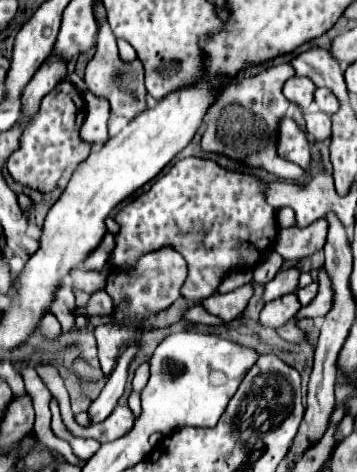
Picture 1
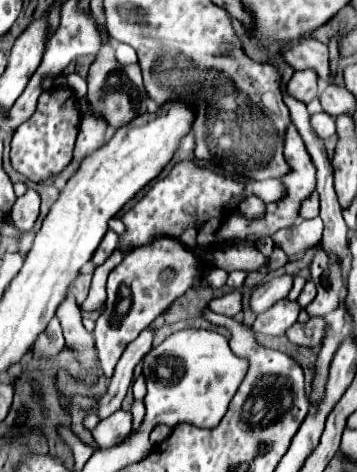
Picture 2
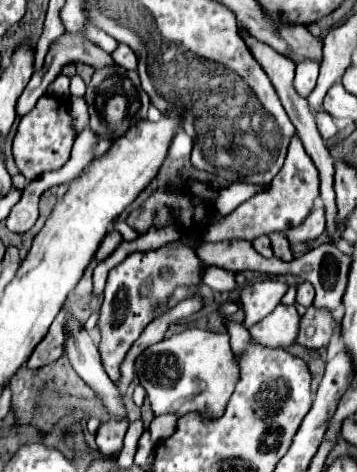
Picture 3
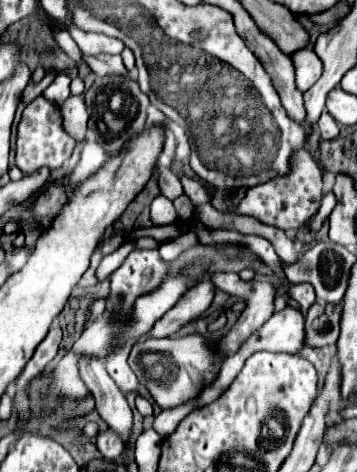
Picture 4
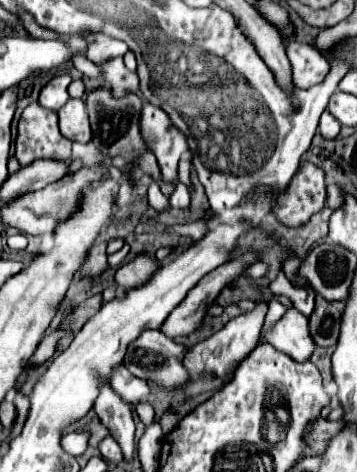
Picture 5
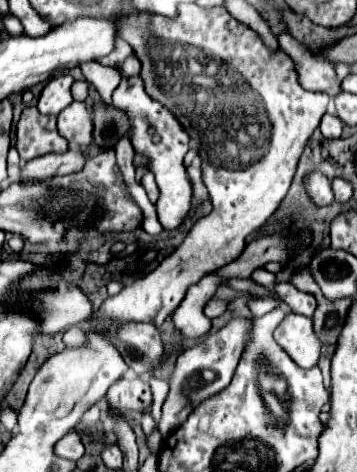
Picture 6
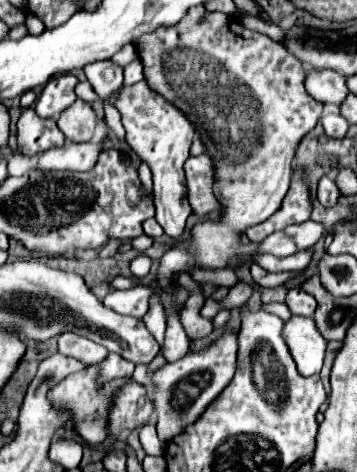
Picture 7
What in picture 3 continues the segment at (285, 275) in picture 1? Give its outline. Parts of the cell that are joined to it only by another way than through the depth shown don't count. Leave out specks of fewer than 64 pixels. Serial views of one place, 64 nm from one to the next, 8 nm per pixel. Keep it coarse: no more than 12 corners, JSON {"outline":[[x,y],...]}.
{"outline":[[254,282],[240,290],[244,326],[268,316],[288,284]]}

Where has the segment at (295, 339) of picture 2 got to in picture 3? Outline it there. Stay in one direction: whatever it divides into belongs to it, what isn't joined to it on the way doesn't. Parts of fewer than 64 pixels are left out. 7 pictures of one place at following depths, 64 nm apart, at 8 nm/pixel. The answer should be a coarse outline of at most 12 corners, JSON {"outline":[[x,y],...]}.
{"outline":[[308,308],[296,342],[324,348],[334,332],[330,312]]}

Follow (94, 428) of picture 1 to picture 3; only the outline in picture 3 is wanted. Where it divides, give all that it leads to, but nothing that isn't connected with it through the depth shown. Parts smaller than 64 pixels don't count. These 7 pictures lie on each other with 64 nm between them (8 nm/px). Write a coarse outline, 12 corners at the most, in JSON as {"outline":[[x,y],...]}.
{"outline":[[110,418],[96,432],[98,450],[112,456],[122,450],[128,418]]}

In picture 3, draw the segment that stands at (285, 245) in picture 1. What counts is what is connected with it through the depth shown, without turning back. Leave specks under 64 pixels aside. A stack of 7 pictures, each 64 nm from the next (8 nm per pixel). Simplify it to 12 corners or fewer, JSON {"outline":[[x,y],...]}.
{"outline":[[316,208],[300,226],[286,230],[290,246],[318,238],[326,226]]}

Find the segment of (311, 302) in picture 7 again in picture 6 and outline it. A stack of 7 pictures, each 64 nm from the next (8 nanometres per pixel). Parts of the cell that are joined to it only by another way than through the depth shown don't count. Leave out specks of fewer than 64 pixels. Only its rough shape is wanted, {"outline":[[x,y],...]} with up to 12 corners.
{"outline":[[276,282],[276,294],[292,312],[312,316],[316,300],[290,282]]}

